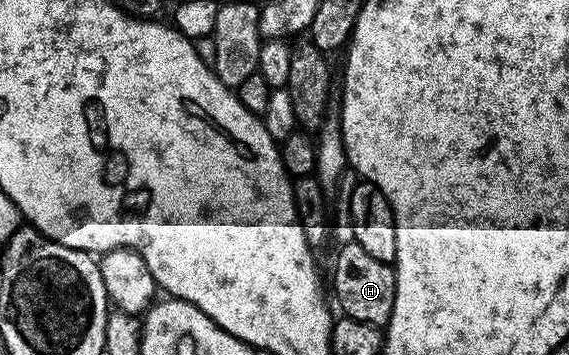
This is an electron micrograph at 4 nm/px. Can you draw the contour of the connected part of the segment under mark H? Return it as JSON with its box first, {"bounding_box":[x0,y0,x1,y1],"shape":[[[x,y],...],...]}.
{"bounding_box":[332,241,396,328],"shape":[[[356,241],[340,246],[336,254],[336,267],[332,270],[332,286],[336,289],[336,302],[341,306],[343,317],[353,318],[362,324],[370,324],[381,328],[387,327],[394,312],[394,296],[396,295],[396,272],[389,263],[374,260],[366,248]]]}

